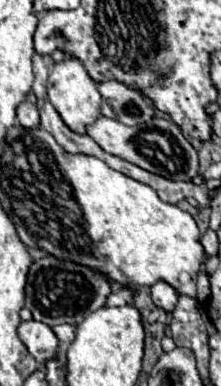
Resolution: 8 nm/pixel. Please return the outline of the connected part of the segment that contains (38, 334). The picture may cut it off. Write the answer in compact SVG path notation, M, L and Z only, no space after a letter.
M35 320L21 322L19 338L23 340L23 344L27 346L29 354L39 364L45 364L47 360L51 360L57 354L57 350L59 350L59 338L43 322L35 322Z

